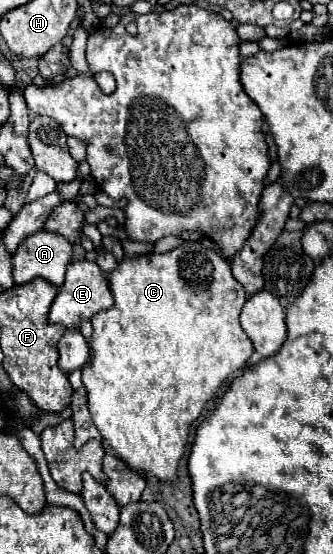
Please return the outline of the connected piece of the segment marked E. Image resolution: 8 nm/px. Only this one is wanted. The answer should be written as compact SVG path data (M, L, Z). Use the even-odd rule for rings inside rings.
M71 260L67 266L67 274L65 274L65 282L59 288L59 294L55 298L55 302L51 304L51 312L49 312L49 320L63 324L65 328L73 326L79 328L79 324L83 320L91 320L93 314L97 314L99 310L107 310L113 306L113 296L109 292L109 282L105 278L105 274L101 274L99 266L95 262L89 260Z

